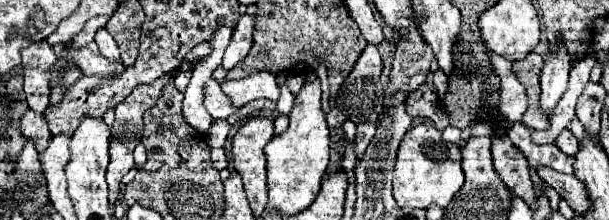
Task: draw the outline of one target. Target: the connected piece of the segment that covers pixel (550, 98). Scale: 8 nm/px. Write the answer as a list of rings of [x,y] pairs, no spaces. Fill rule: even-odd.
[[[557,50],[551,54],[551,58],[545,58],[543,72],[541,72],[541,100],[539,108],[545,116],[551,116],[557,102],[563,98],[569,82],[569,68],[571,62],[563,50]]]

